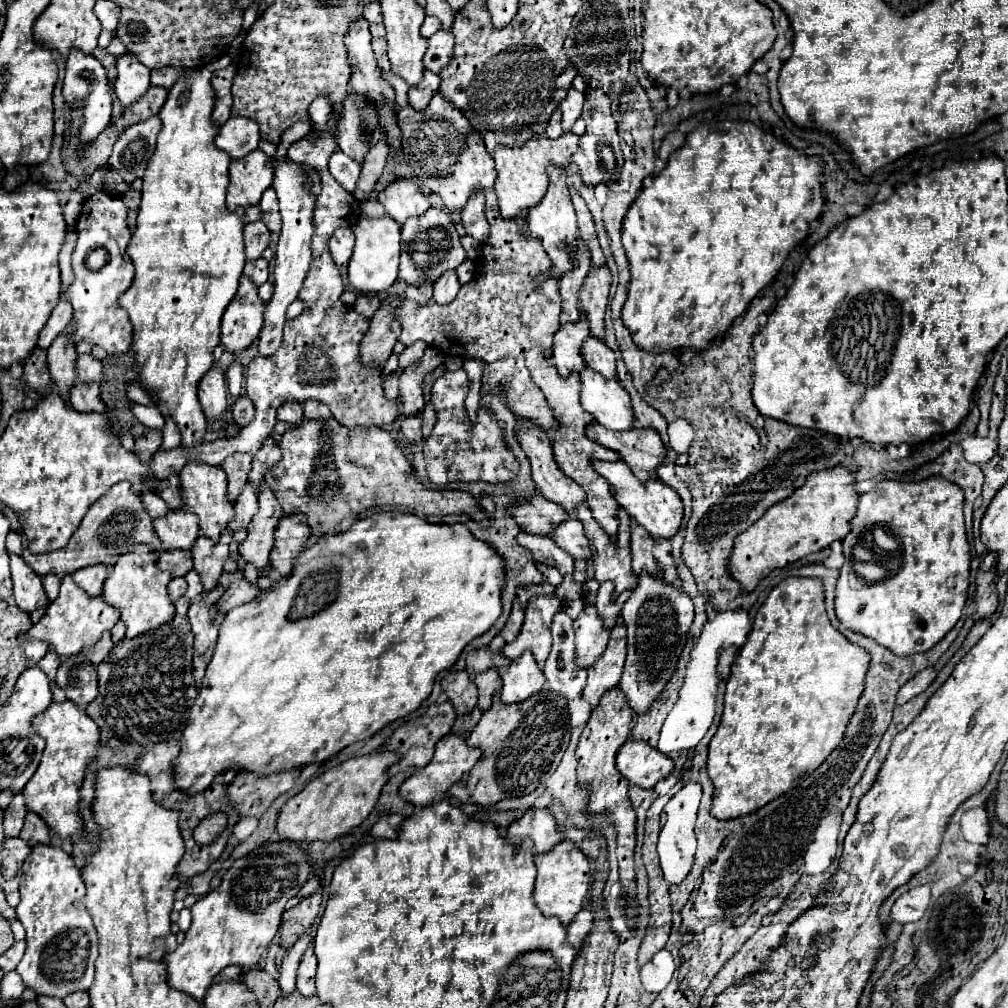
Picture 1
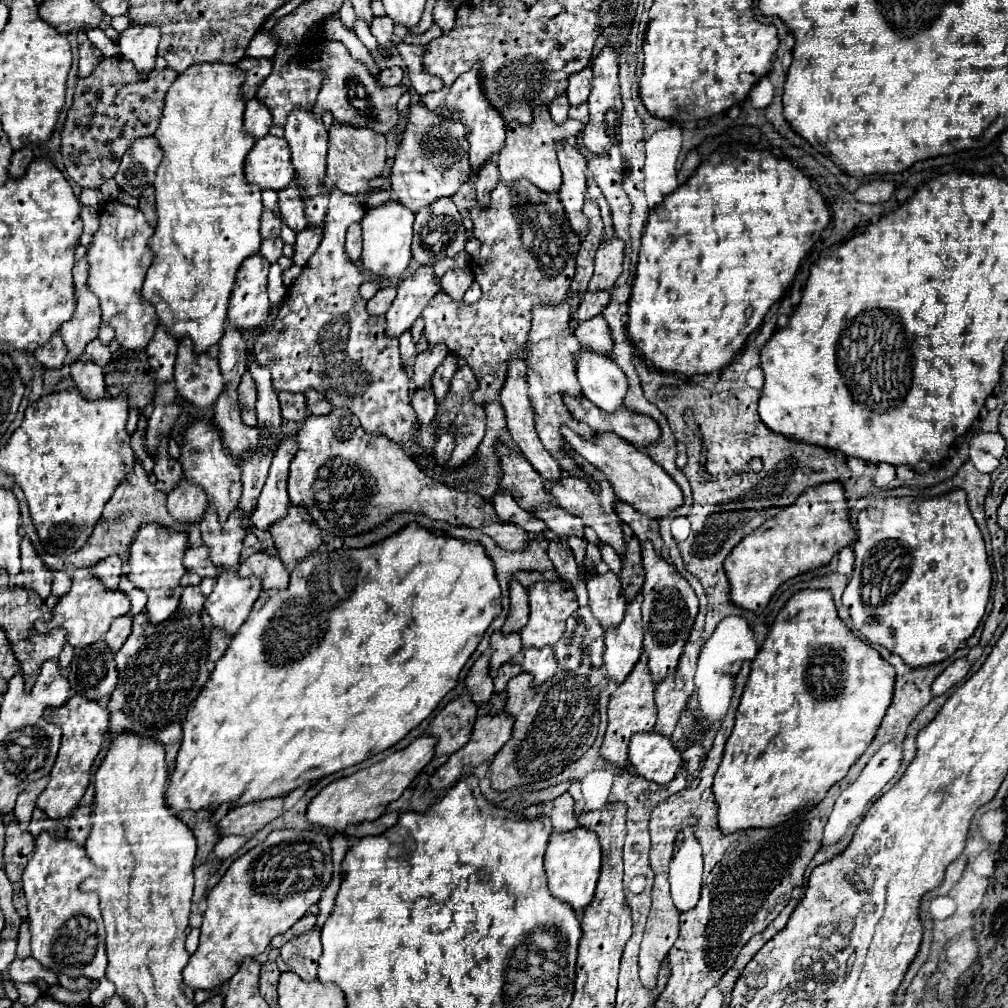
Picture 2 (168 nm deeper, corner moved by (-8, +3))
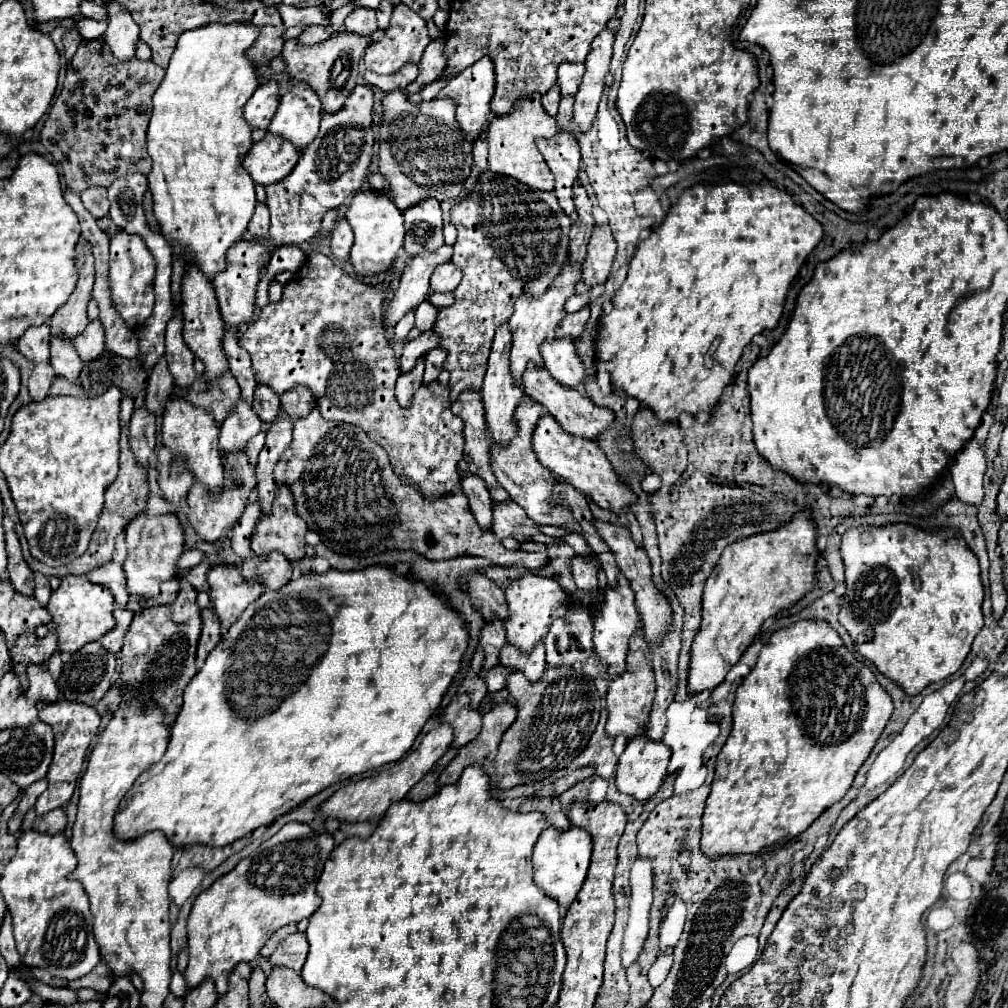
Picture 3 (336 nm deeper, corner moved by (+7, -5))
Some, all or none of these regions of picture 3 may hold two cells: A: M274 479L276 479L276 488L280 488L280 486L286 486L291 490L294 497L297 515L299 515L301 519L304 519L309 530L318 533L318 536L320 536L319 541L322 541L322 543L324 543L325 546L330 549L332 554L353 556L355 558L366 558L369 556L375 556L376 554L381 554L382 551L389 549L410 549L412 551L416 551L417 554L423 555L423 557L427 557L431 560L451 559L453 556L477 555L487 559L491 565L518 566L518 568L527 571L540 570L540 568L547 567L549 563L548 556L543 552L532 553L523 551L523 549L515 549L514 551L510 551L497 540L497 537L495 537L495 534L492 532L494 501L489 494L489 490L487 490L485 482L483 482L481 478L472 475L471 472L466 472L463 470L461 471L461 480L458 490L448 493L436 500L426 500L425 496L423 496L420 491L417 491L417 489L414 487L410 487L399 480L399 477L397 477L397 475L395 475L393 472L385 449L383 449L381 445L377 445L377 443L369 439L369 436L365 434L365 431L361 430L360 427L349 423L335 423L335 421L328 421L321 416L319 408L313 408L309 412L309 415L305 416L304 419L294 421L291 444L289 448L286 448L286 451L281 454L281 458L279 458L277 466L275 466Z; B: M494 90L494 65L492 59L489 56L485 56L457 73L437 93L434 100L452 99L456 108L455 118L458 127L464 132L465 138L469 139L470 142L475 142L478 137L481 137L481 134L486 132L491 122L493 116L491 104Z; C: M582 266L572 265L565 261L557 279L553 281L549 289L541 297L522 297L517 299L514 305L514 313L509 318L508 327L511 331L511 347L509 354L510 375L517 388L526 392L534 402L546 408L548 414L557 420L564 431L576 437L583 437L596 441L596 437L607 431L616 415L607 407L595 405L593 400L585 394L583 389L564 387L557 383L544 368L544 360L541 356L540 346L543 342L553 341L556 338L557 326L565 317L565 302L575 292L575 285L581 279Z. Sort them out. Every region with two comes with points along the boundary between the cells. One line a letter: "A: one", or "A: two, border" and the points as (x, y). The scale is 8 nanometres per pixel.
A: two, border (459, 489), (467, 497), (470, 511), (478, 526), (491, 531)
B: one
C: two, border (543, 368), (531, 362), (524, 369), (521, 374), (523, 390)

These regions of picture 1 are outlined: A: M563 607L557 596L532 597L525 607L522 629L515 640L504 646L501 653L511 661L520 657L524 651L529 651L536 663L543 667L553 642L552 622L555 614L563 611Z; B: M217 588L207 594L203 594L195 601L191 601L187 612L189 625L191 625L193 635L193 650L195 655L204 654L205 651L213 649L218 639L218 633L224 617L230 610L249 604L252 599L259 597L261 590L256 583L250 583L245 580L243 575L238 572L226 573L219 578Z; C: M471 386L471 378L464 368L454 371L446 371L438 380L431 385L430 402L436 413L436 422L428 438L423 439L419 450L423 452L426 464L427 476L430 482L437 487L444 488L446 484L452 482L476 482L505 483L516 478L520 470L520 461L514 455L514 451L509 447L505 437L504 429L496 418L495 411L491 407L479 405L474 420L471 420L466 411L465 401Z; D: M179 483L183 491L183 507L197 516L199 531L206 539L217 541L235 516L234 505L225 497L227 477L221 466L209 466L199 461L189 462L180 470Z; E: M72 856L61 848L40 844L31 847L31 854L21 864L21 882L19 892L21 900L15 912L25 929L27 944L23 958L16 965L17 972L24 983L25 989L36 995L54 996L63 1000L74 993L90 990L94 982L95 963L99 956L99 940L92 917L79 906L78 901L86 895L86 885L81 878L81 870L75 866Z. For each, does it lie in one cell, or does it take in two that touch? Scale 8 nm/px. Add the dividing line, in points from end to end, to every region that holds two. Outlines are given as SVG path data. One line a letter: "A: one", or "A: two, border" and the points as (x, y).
A: one
B: two, border (218, 586), (222, 589), (222, 593), (215, 602), (215, 607), (225, 614)
C: one
D: one
E: one

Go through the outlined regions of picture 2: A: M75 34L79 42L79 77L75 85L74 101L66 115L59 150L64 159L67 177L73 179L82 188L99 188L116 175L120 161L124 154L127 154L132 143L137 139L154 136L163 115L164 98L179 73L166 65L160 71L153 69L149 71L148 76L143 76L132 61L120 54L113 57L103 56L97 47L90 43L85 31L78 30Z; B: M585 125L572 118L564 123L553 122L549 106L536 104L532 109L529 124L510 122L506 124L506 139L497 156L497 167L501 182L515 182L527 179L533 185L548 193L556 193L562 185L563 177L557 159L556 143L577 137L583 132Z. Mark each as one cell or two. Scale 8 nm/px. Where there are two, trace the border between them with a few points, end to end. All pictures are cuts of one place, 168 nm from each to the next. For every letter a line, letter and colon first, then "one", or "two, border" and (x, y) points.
A: two, border (102, 55), (86, 76), (78, 77)
B: one

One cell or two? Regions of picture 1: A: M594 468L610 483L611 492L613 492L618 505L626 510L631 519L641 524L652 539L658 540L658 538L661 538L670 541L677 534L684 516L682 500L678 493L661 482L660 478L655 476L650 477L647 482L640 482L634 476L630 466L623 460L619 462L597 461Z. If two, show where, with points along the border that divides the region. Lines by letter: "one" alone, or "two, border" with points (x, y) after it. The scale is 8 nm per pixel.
A: one

